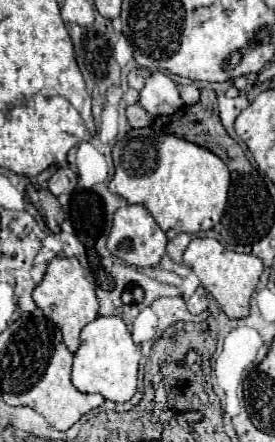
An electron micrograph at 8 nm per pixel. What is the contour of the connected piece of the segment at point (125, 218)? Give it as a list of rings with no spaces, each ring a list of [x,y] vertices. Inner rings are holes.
[[[127,204],[121,206],[115,212],[113,218],[113,228],[107,240],[107,250],[117,256],[119,260],[131,264],[131,266],[157,266],[161,256],[165,254],[165,246],[167,246],[167,236],[165,232],[159,228],[159,224],[153,220],[153,216],[149,214],[149,210],[143,204]]]

